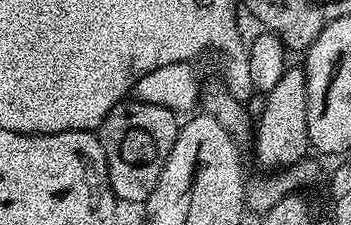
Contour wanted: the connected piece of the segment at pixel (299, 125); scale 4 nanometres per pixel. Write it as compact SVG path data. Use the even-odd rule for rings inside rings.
M289 65L282 72L278 84L263 95L264 107L256 122L256 162L265 166L265 171L287 170L296 162L305 161L309 153L308 125L306 124L306 104L308 103L308 81L303 65Z

